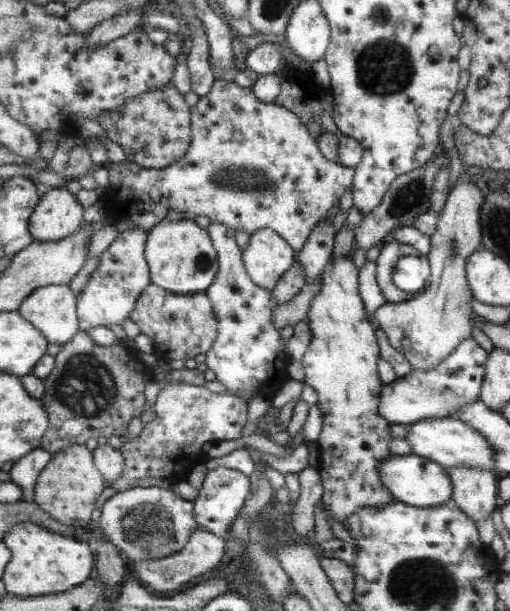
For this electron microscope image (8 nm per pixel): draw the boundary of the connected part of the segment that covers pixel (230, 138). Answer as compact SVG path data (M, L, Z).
M218 80L214 84L211 93L200 97L199 102L192 108L191 120L193 140L189 152L181 160L173 163L172 166L164 170L145 169L129 159L110 165L110 169L107 170L109 172L109 184L105 188L104 194L104 209L109 221L116 222L124 217L124 219L132 220L136 224L135 227L145 229L149 233L155 225L160 224L162 220L166 220L168 210L173 209L184 213L184 219L186 220L194 220L198 215L206 215L210 220L221 221L229 228L246 231L250 235L264 228L272 228L276 233L286 238L290 247L299 252L304 247L306 240L309 239L310 234L315 230L317 223L326 218L330 213L330 209L342 199L342 195L346 195L348 191L353 193L354 177L357 176L356 169L346 168L344 165L329 161L325 154L322 153L317 140L312 137L312 133L308 131L308 127L296 113L276 103L261 102L257 95L254 94L253 86L244 89L244 87L236 85L236 83Z

